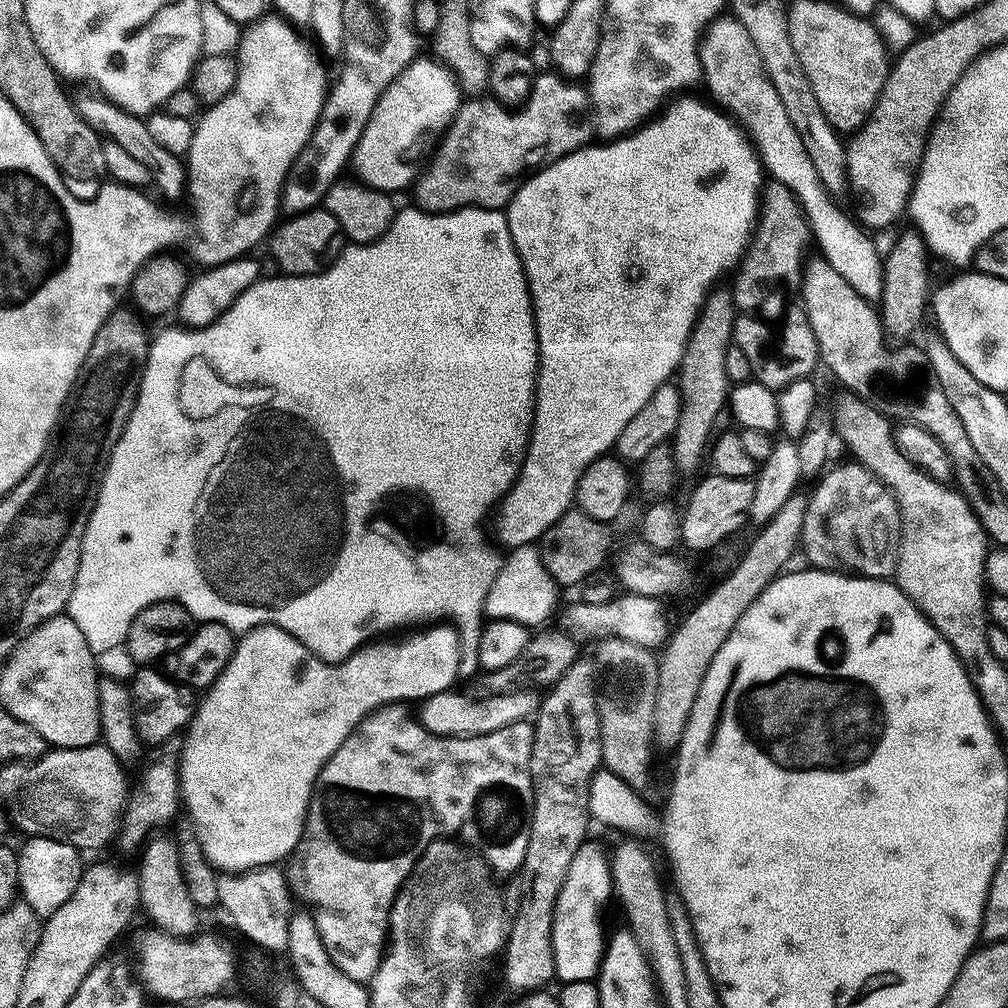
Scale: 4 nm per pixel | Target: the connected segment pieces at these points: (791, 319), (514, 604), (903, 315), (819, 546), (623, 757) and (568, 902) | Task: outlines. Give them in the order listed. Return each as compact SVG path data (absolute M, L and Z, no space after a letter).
M803 307L796 309L781 324L767 324L760 318L740 318L736 321L734 344L740 347L750 362L755 383L773 390L783 390L794 382L815 377L816 367L821 367L818 339L811 329L810 319Z
M539 547L517 548L501 566L501 573L498 574L488 595L484 615L492 622L509 620L518 622L529 630L540 630L545 627L543 624L555 614L556 607L560 604L560 595L562 595L562 589L550 574L546 557L540 553Z
M915 230L904 232L896 240L896 245L892 248L892 253L884 260L884 299L882 301L882 323L885 333L889 337L897 336L900 340L908 340L924 322L924 312L930 308L930 288L928 292L928 260L930 253L928 243L923 236Z
M851 462L852 464L844 464L836 469L833 467L823 478L814 494L811 493L808 501L808 509L806 510L806 522L804 523L804 534L802 537L802 556L809 560L813 569L821 572L839 572L846 576L854 576L861 580L887 580L891 581L896 574L896 567L900 561L900 537L904 534L902 526L902 514L898 502L892 496L892 492L868 468L862 467L859 462Z
M605 639L599 646L598 687L599 722L602 726L603 756L605 769L622 778L631 791L644 790L650 782L652 768L652 748L655 747L654 726L658 704L658 670L660 669L657 655L650 650L640 649L628 642Z
M589 842L574 854L574 862L570 862L570 874L566 874L566 882L562 894L558 894L558 906L554 910L554 962L556 963L555 979L561 985L574 982L593 982L600 975L600 961L606 947L604 924L600 919L604 916L604 907L614 900L614 887L612 877L612 861L609 853L595 842Z

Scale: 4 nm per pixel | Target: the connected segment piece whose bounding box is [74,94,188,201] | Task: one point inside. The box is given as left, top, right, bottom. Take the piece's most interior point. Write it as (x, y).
(169, 173)

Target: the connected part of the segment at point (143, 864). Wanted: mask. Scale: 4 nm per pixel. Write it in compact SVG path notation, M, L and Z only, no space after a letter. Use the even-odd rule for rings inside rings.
M160 834L149 839L142 855L139 857L140 868L140 903L143 911L153 920L155 927L169 936L192 938L201 931L200 916L196 904L190 898L186 878L183 877L182 858L179 857L179 846L171 835Z

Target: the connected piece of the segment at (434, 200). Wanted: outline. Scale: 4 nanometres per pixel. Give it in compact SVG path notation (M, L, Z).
M551 74L552 76L537 75L534 80L532 89L532 97L527 100L519 110L505 108L503 104L499 104L497 100L491 98L468 98L460 105L460 113L454 118L454 122L448 127L448 131L444 133L434 155L431 157L430 163L421 172L419 180L414 185L414 193L416 192L415 207L421 212L458 212L461 208L490 208L493 210L507 209L512 199L516 196L516 191L520 185L528 179L529 176L535 176L542 168L548 168L551 164L556 164L560 160L565 160L570 154L574 154L580 148L585 147L589 143L588 139L593 139L594 124L590 119L590 92L587 87L581 86L579 83L564 79L559 74Z

